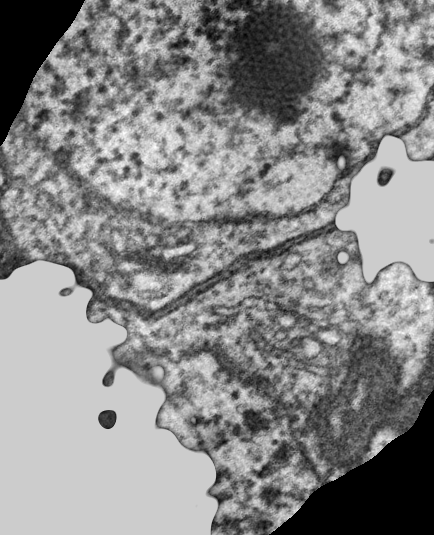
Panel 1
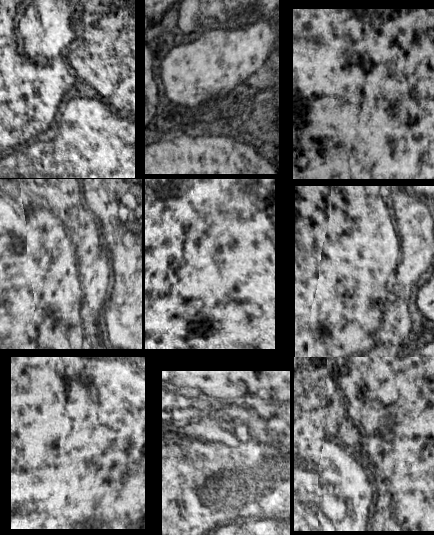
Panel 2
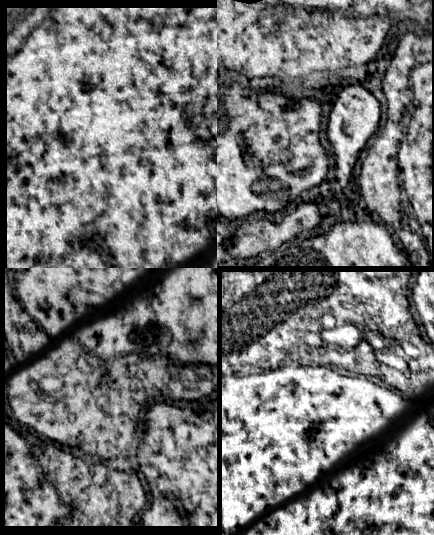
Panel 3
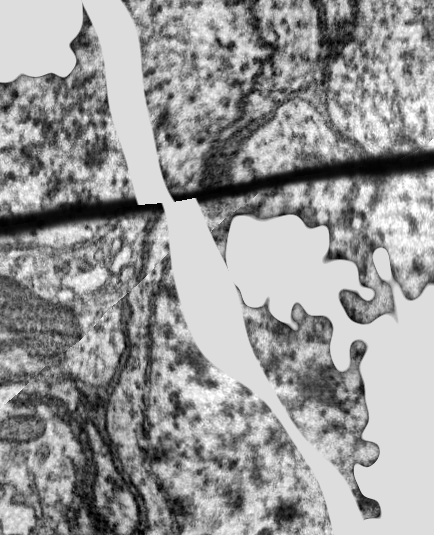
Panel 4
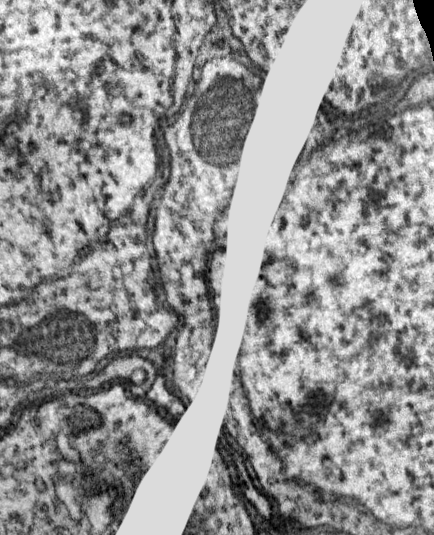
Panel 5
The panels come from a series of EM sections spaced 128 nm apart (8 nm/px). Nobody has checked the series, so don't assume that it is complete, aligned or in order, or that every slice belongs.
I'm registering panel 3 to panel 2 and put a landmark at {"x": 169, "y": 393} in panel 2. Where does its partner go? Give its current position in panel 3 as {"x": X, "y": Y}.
{"x": 375, "y": 383}

